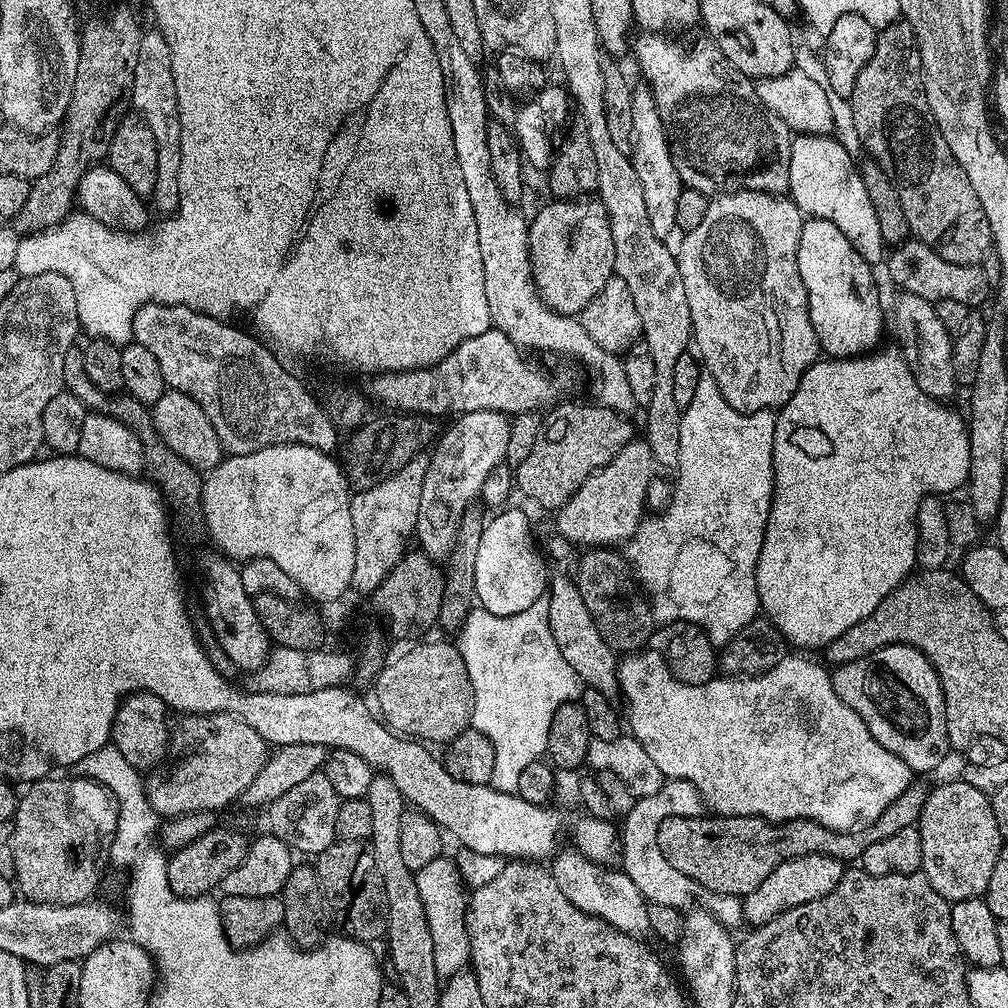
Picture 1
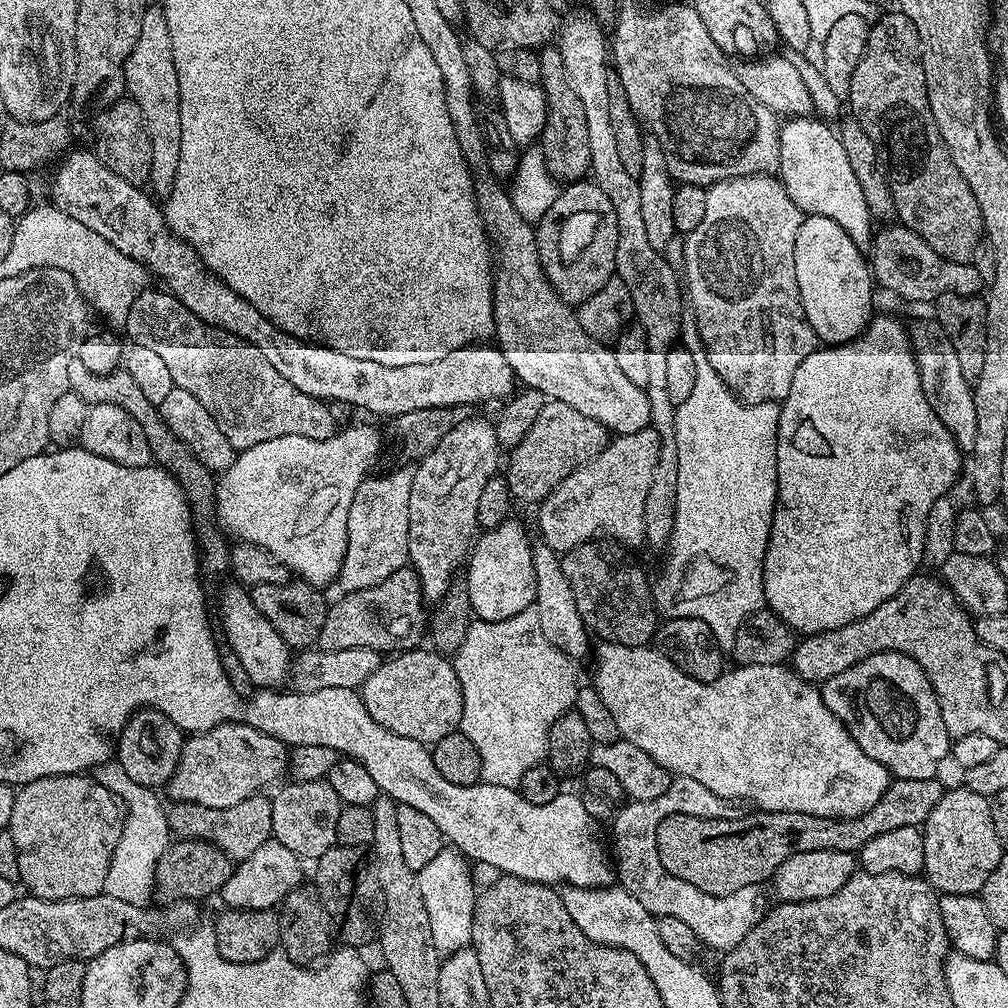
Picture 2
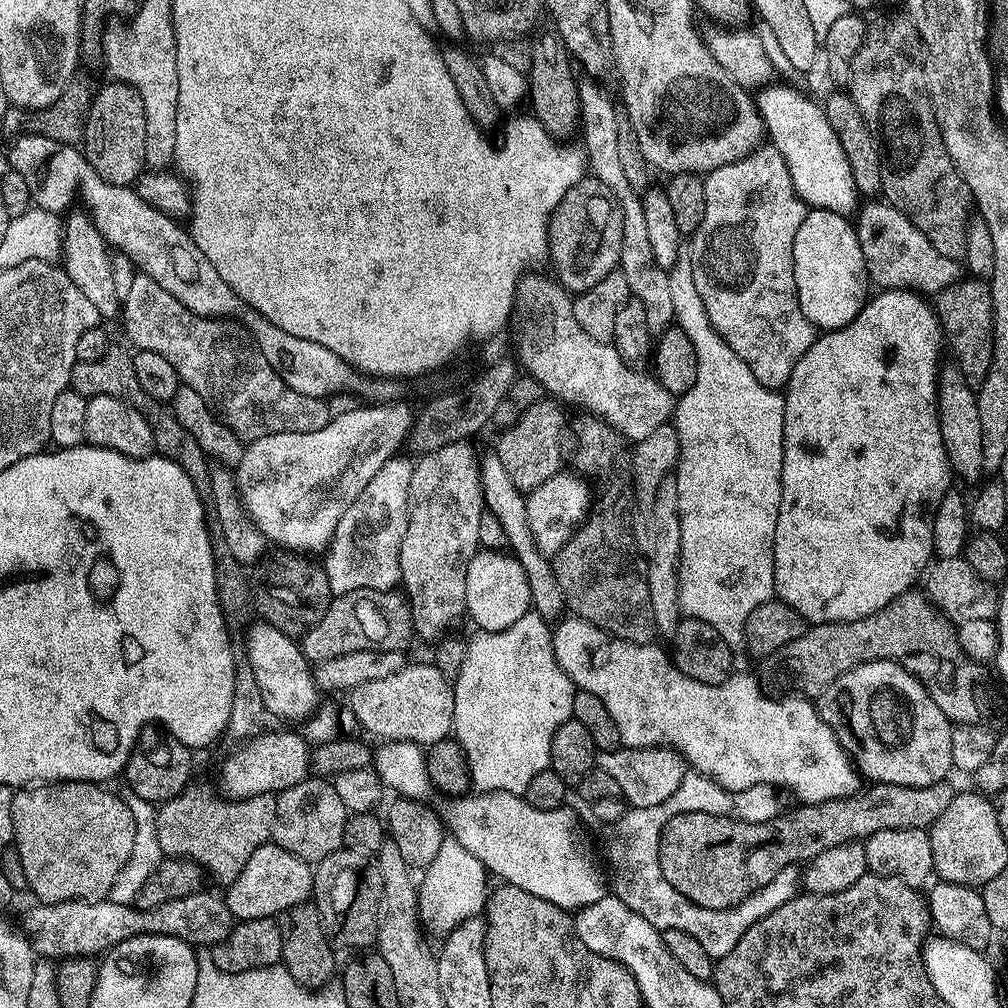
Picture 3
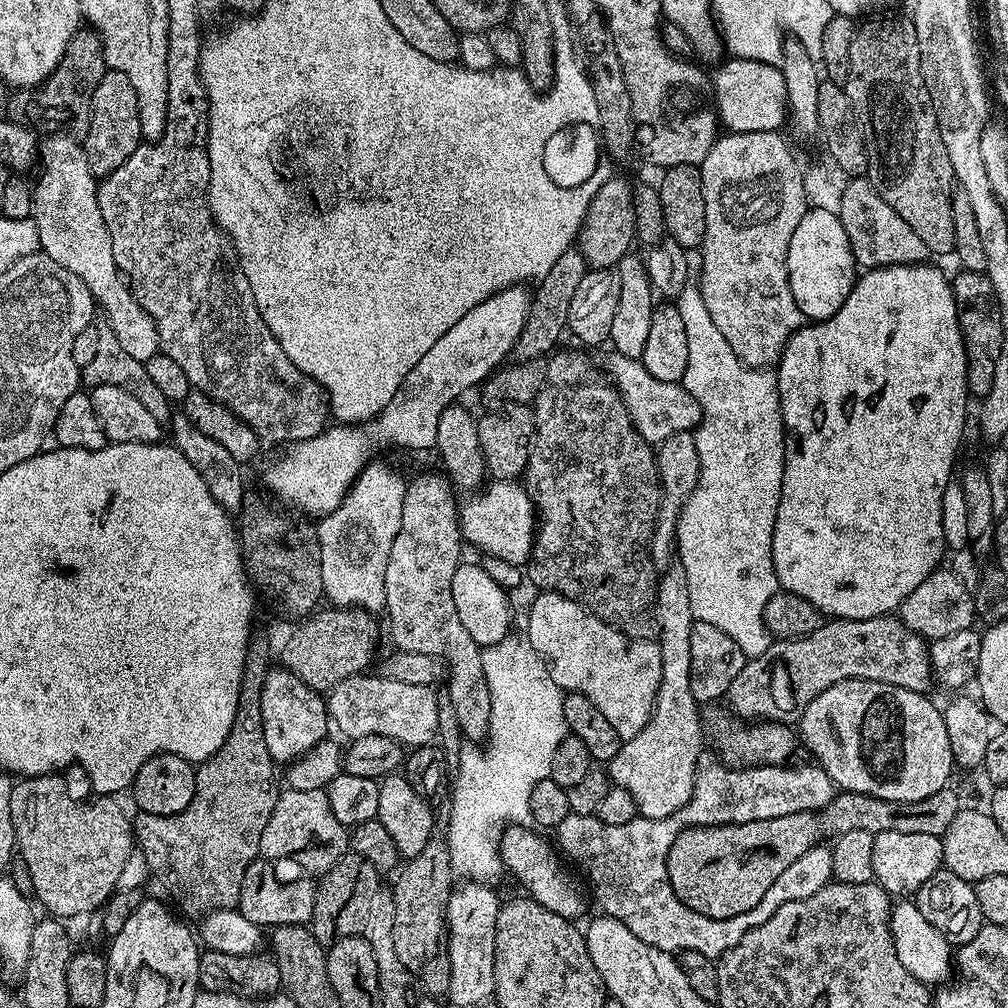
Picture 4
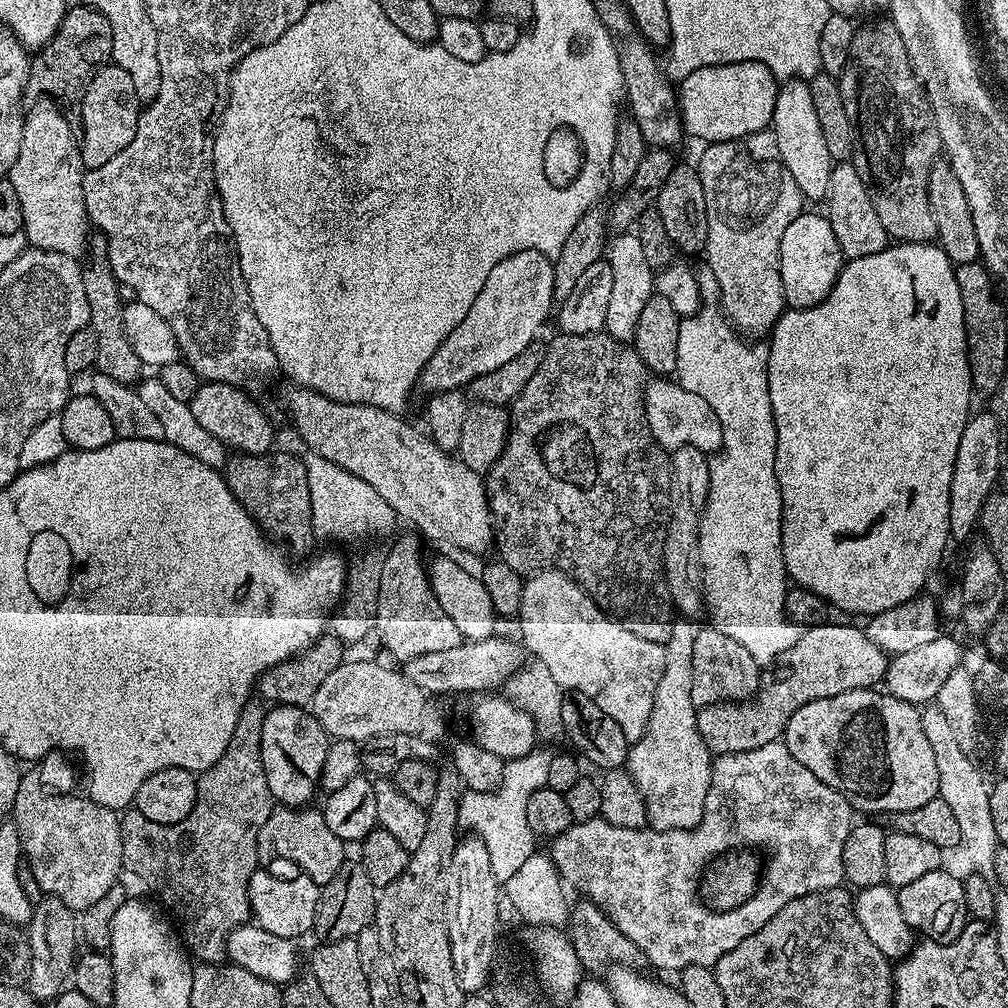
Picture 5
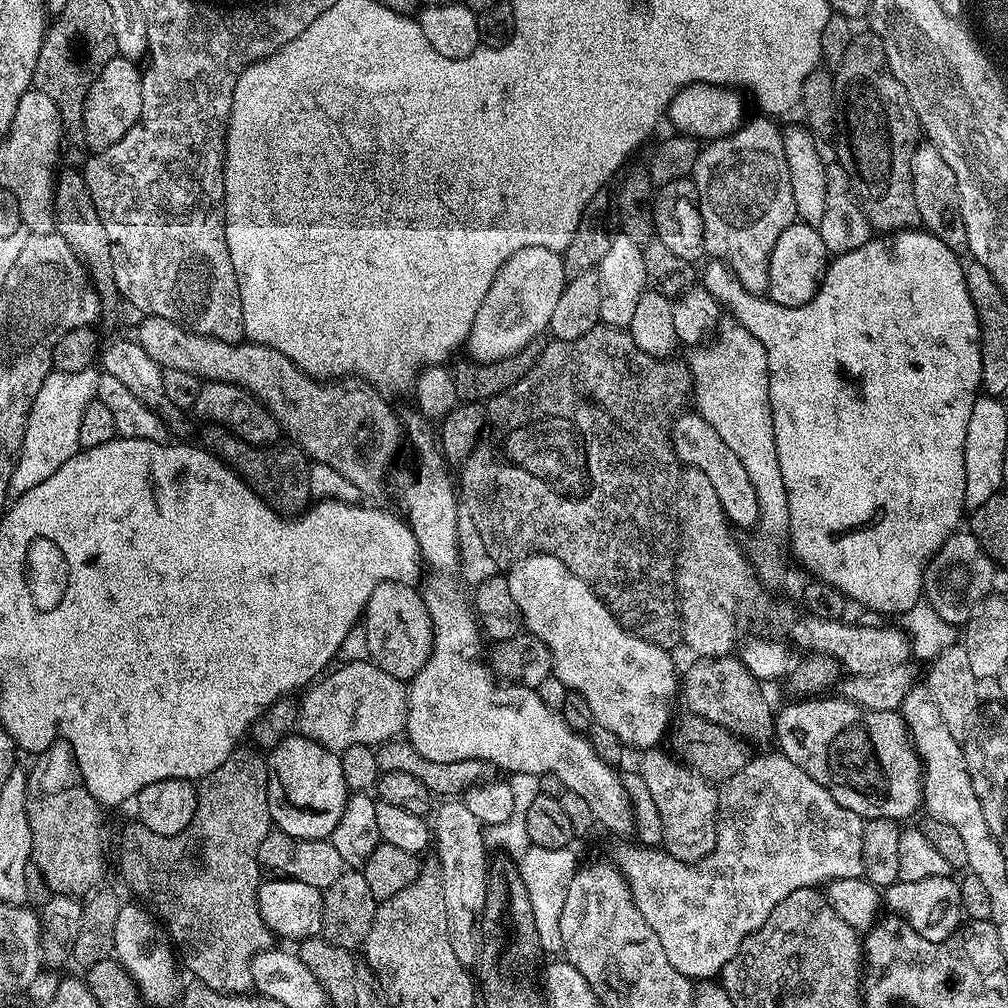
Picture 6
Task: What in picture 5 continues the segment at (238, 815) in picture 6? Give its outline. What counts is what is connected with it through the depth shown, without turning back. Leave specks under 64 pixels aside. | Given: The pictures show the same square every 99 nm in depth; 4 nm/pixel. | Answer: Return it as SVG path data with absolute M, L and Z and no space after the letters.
M256 698L242 706L234 734L230 734L230 743L226 745L226 754L197 775L194 810L190 810L182 822L150 822L135 810L125 811L120 816L124 868L132 871L172 911L171 919L178 925L178 935L185 949L202 964L221 963L228 950L228 936L238 926L249 923L252 914L248 887L250 878L258 871L258 834L262 834L262 826L266 826L266 818L270 818L274 807L270 786L266 786L266 770L262 770L265 711L265 705Z

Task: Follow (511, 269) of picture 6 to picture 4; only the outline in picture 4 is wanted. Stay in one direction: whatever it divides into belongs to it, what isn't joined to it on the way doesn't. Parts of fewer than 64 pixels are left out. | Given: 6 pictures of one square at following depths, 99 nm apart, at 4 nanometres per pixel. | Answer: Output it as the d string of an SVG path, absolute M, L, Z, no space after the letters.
M513 286L501 288L500 291L486 298L470 314L462 314L426 354L418 361L418 366L406 374L402 386L386 402L386 406L373 419L367 421L363 426L329 426L323 432L318 433L314 438L305 440L294 440L291 444L277 447L276 452L264 464L260 472L260 480L269 488L267 491L285 509L295 510L308 518L323 518L329 516L333 510L340 505L342 498L347 494L348 489L356 480L364 468L369 467L372 451L376 448L376 440L380 444L393 444L396 448L409 448L412 452L424 452L435 449L438 438L438 418L442 410L457 403L463 392L468 392L472 387L483 385L488 375L496 371L511 357L512 348L518 342L522 334L524 323L527 322L528 312L531 310L532 296L524 286Z

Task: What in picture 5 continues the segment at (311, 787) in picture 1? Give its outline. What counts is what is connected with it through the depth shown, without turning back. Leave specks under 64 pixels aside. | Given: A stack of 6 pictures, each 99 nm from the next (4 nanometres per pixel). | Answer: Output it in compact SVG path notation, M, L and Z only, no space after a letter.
M283 806L273 807L270 818L266 818L266 826L262 826L262 834L258 834L258 857L264 860L289 860L292 864L297 864L299 871L303 875L309 876L314 883L321 886L328 884L330 878L334 878L334 874L338 874L338 870L346 863L344 856L345 841L338 838L338 834L334 834L334 830L330 830L330 826L326 826L326 818L323 811L317 810L315 807L305 806L302 808L286 808Z

